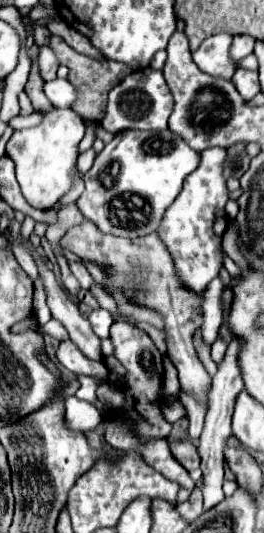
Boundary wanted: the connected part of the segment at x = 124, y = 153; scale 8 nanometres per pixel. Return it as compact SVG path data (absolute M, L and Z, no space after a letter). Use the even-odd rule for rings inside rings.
M170 129L164 131L120 131L114 135L110 143L98 153L92 169L82 177L84 193L76 201L84 219L92 221L100 231L118 235L118 237L142 237L158 229L166 207L178 197L182 191L186 175L190 175L200 163L200 153L190 149L180 137L176 137Z

